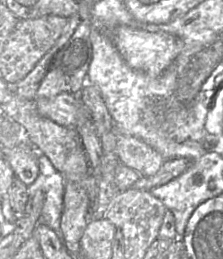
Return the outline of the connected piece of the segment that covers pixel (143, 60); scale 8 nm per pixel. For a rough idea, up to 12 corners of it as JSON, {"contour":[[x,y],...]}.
{"contour":[[119,26],[124,61],[160,76],[183,49],[167,32]]}

